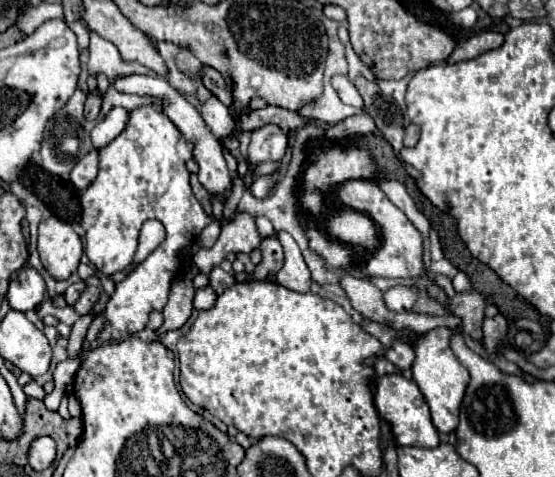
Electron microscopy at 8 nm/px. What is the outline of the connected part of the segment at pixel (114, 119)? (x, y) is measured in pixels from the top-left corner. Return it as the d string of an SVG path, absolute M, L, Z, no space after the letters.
M113 108L103 122L99 122L93 132L91 132L91 142L93 142L93 148L95 150L101 150L105 148L107 144L111 144L121 132L123 132L123 126L127 122L127 110L125 108Z

